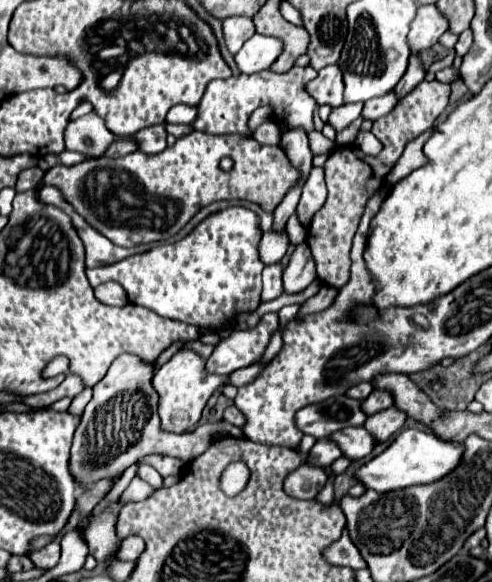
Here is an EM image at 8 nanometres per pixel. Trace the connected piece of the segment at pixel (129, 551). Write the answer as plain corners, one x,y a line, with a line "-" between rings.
129,535
127,539
121,541
121,547
117,551
117,559
121,561
135,561
145,549
145,541
141,541
141,537
133,537

